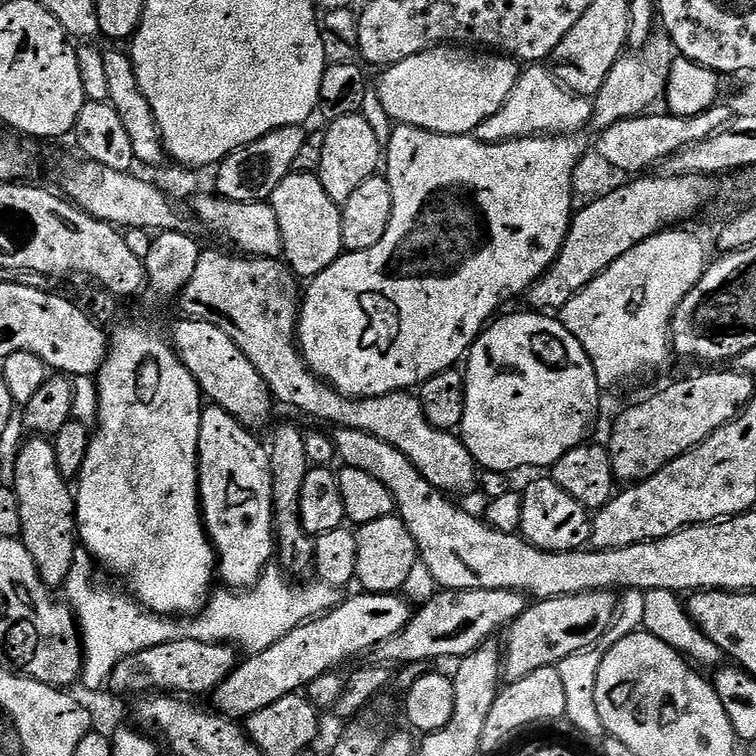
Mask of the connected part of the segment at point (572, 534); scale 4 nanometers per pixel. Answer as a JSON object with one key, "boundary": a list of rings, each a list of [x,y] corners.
{"boundary":[[[550,478],[536,480],[528,489],[523,489],[522,518],[520,532],[536,548],[547,552],[574,552],[583,549],[592,535],[589,509],[583,508],[562,486]]]}

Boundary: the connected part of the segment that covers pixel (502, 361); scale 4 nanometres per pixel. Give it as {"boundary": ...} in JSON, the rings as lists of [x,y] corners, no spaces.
{"boundary":[[[523,311],[493,319],[472,343],[466,357],[468,368],[463,369],[466,410],[459,435],[481,469],[509,474],[515,474],[519,468],[551,469],[562,454],[585,443],[587,436],[584,435],[591,430],[600,412],[602,395],[594,366],[586,350],[582,350],[582,342],[578,342],[555,315]]]}

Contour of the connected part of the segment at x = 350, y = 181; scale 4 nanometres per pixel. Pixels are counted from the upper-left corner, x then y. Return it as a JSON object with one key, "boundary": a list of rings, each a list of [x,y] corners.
{"boundary":[[[359,114],[338,118],[331,121],[327,127],[323,129],[324,141],[318,175],[322,182],[322,190],[330,194],[334,203],[342,206],[346,198],[350,198],[350,194],[354,194],[354,190],[358,190],[358,186],[366,182],[366,178],[381,171],[382,142],[374,134],[370,122],[366,122],[366,118]]]}

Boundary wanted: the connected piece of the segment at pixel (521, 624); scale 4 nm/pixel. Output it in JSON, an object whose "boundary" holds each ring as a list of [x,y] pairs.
{"boundary":[[[612,590],[578,592],[529,603],[523,614],[506,629],[508,641],[502,644],[503,679],[511,682],[526,678],[526,674],[534,674],[534,670],[553,667],[562,658],[570,658],[570,654],[598,643],[604,631],[612,625],[617,607],[618,596]]]}

